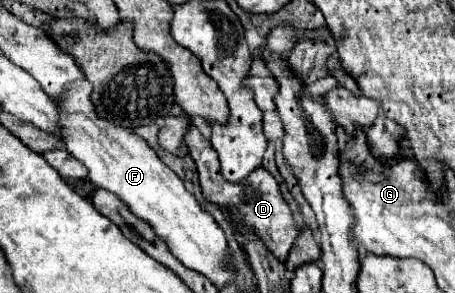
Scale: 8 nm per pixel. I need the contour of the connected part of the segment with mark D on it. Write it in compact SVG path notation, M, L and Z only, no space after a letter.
M192 125L190 131L186 133L184 141L188 143L188 151L192 155L192 159L196 161L198 167L198 175L200 175L200 187L204 193L204 199L212 205L224 207L228 211L240 211L242 221L248 229L252 229L262 241L264 245L268 245L268 251L274 253L274 257L278 261L286 261L294 239L298 237L298 229L294 225L294 217L292 211L288 207L288 203L284 201L278 181L264 169L256 169L256 173L248 175L248 181L242 183L232 183L232 181L224 181L222 173L220 173L220 163L218 163L218 153L212 149L210 141Z

